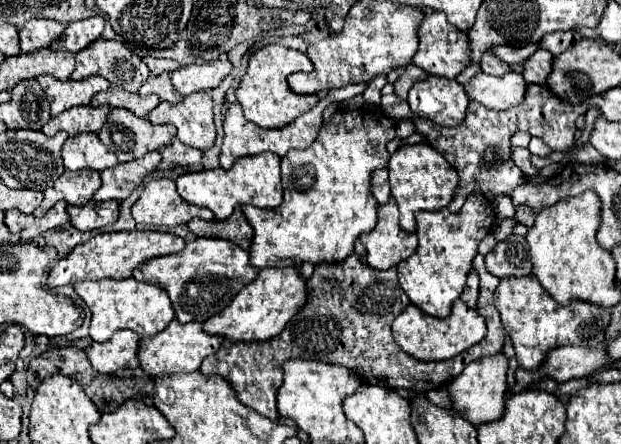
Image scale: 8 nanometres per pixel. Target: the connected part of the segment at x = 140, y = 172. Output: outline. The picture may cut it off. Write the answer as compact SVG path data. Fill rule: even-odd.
M151 151L141 159L131 163L119 163L117 167L101 171L101 187L95 191L93 201L123 201L131 195L131 191L151 173L157 169L161 155Z

